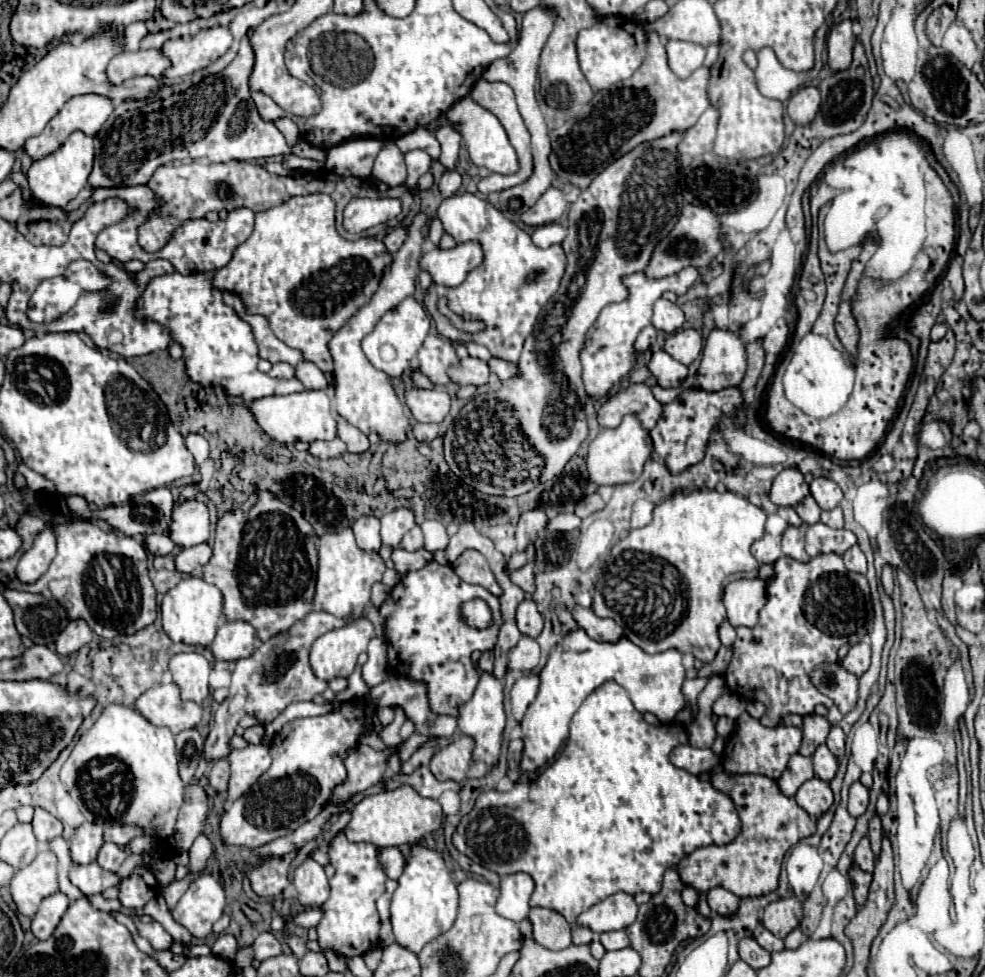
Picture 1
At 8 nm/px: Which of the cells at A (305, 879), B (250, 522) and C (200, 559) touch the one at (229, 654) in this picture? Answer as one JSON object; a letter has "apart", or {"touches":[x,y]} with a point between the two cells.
{"A":"apart","B":{"touches":[249,625]},"C":"apart"}

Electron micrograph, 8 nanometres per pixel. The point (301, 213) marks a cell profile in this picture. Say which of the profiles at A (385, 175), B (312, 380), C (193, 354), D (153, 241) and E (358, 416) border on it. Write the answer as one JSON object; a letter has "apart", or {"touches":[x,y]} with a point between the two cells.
{"A":"apart","B":{"touches":[314,364]},"C":{"touches":[214,286]},"D":{"touches":[303,195]},"E":{"touches":[354,314]}}

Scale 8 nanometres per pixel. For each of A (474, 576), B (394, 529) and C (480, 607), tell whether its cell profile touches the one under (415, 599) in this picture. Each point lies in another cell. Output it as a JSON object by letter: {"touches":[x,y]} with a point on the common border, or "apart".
{"A":{"touches":[472,583]},"B":"apart","C":{"touches":[469,624]}}

